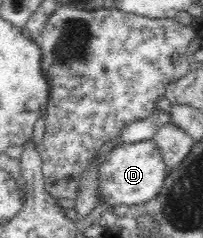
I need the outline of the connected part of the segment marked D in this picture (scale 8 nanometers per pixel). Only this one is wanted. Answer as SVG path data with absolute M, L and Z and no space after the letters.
M152 140L116 146L106 154L99 167L99 192L109 208L120 205L134 206L147 203L158 196L170 171L166 161Z

